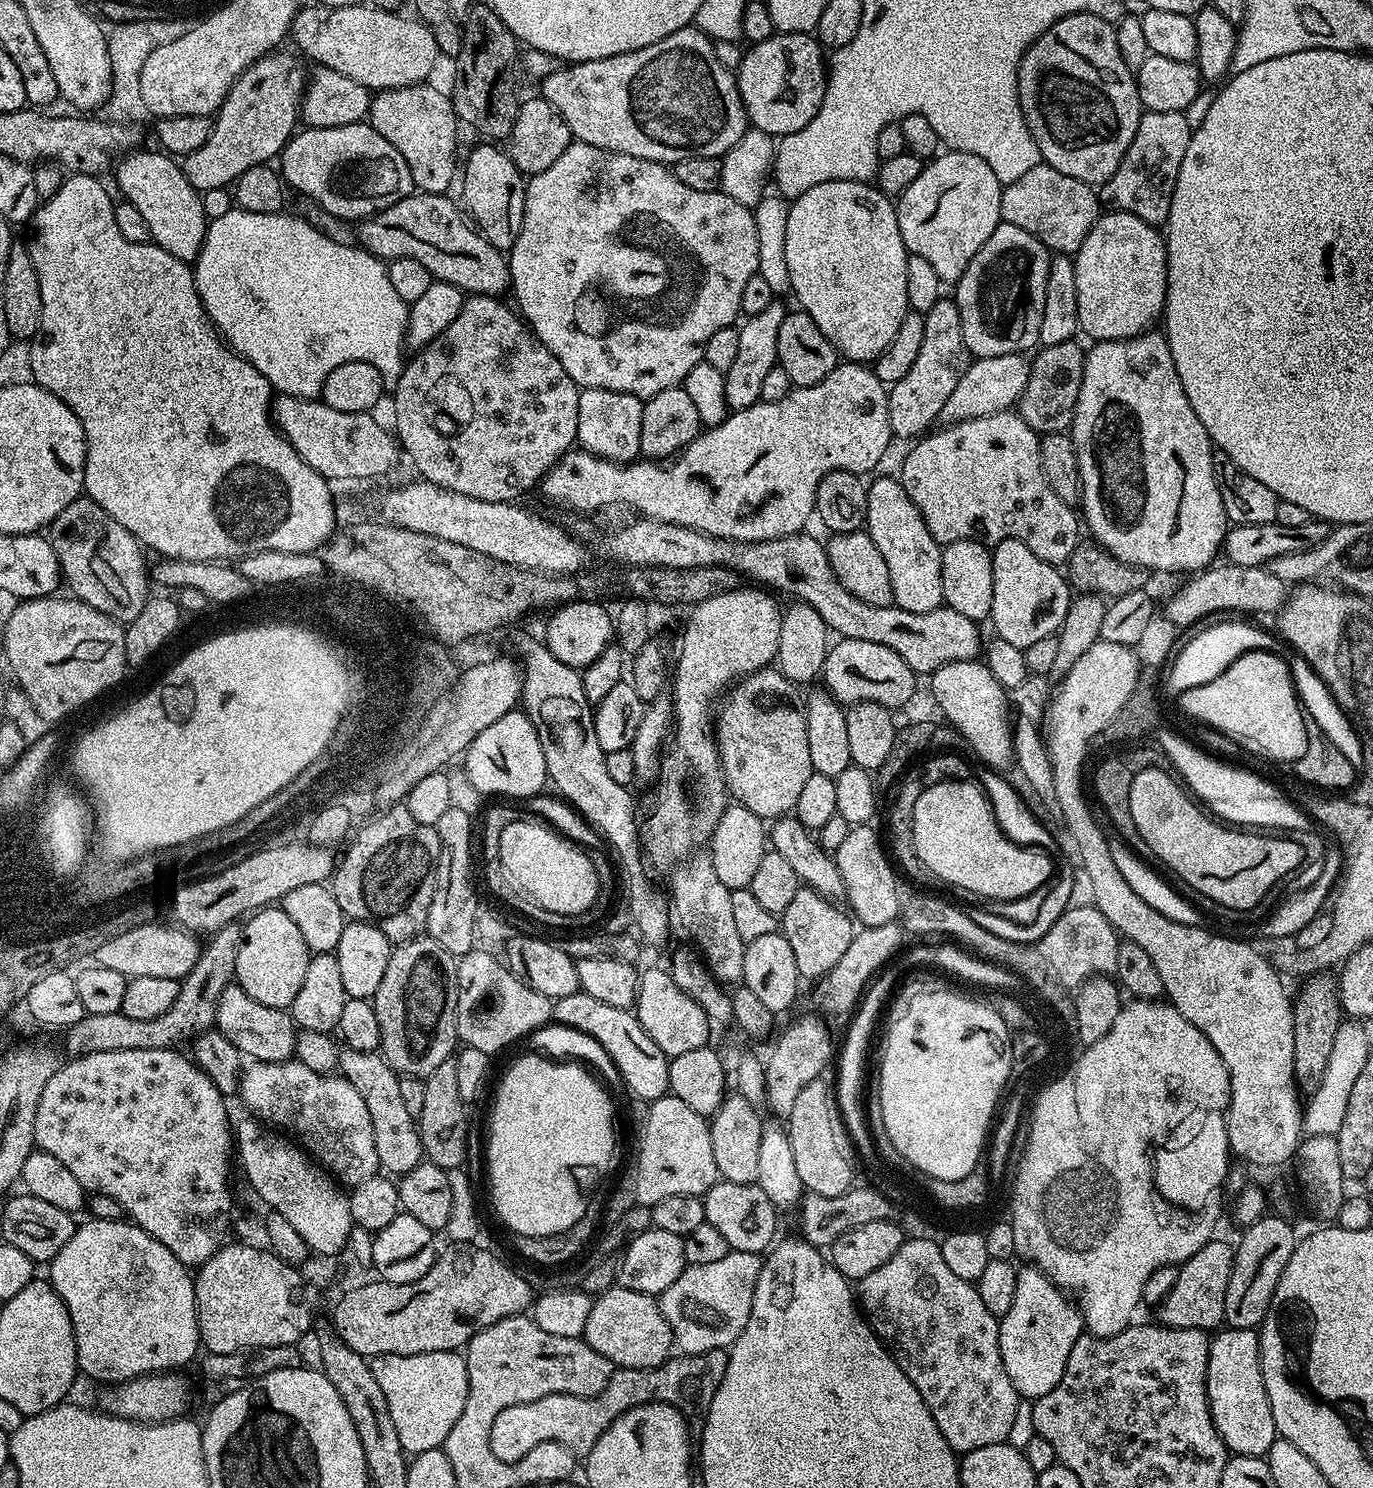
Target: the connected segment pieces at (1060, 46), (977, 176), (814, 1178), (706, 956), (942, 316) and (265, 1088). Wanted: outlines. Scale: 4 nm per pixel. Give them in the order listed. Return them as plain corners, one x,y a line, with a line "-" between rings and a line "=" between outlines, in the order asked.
1089,12
1070,14
1056,20
1024,51
1016,72
1016,94
1019,111
1023,112
1040,151
1040,159
1070,178
1099,186
1112,177
1122,162
1142,115
1140,95
1134,73
1118,54
1118,38
1111,20
1103,20
=
945,151
921,167
918,178
898,198
896,217
902,242
911,255
926,258
945,285
954,286
966,266
982,250
986,238
1002,222
999,178
982,158
965,152
=
821,1078
802,1086
802,1094
794,1101
794,1110
786,1118
790,1150
794,1150
794,1167
811,1195
834,1198
853,1187
856,1176
857,1151
853,1148
843,1118
835,1087
=
700,855
689,859
671,877
673,880
672,892
670,891
670,908
674,913
675,923
677,920
681,930
696,943
692,944
705,966
708,967
710,975
721,986
736,986
744,979
746,941
742,938
742,934
738,934
734,922
734,913
730,906
732,889
722,886
722,882
718,882
718,874
714,874
711,855
=
941,298
924,313
925,332
922,334
922,346
918,349
918,358
910,366
906,378
888,388
888,409
893,437
911,441
921,437
939,417
942,405
958,382
966,374
970,363
970,353
962,338
962,318
958,314
955,299
=
295,1058
274,1062
258,1060
248,1065
240,1074
238,1097
252,1111
249,1113
255,1119
294,1138
295,1143
341,1185
354,1186
377,1175
380,1163
378,1150
374,1150
374,1125
370,1123
370,1110
366,1110
366,1102
348,1080
339,1074
318,1074
318,1070
302,1066
302,1062

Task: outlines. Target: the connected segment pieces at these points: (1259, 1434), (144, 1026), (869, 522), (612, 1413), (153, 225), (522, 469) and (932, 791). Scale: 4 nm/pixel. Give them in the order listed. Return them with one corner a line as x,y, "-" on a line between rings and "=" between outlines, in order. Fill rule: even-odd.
1225,1327
1211,1337
1206,1390
1212,1421
1229,1453
1267,1457
1270,1446
1278,1439
1278,1433
1260,1369
1260,1337
1257,1329
=
233,922
211,933
207,940
201,947
198,962
194,962
194,970
190,970
190,974
186,974
180,981
178,998
174,998
166,1014
158,1014
158,1018
149,1020
126,1018
126,1014
121,1011
93,1016
86,1014
73,1028
63,1033
64,1044
72,1051
71,1055
77,1057
83,1056
85,1052
176,1048
183,1040
191,1042
203,1032
209,1031
215,1025
223,991
233,983
236,975
238,950
244,941
244,933
239,923
=
895,475
880,476
873,484
867,485
868,505
866,506
866,518
864,523
869,538
878,546
882,553
882,559
886,562
886,570
890,570
890,590
892,591
892,603
902,610
910,610
914,614
929,612
944,604
942,594
942,558
940,553
942,546
930,534
918,506
910,502
906,490
900,485
=
723,1348
710,1350
706,1354
673,1354
653,1368
616,1368
610,1382
598,1394
593,1396
575,1396
574,1394
550,1394
538,1398
534,1402
506,1406
498,1418
494,1418
494,1426
490,1426
490,1450
494,1450
494,1458
503,1464
517,1464
534,1446
539,1444
561,1444
577,1457
587,1457
588,1451
602,1438
602,1434
626,1410
634,1410
643,1404
669,1404
682,1413
693,1429
704,1426
704,1419
710,1410
710,1402
714,1402
714,1394
718,1394
718,1386
722,1386
722,1378
726,1378
728,1352
=
133,150
115,165
116,184
127,203
132,204
146,218
150,226
151,243
174,254
174,258
195,261
204,244
210,220
205,216
201,193
186,178
183,167
163,151
=
469,295
465,299
462,310
458,313
458,318
438,334
424,348
415,353
416,356
407,361
404,366
404,372
398,378
394,386
396,392
392,396
392,408
396,411
395,435
398,437
399,447
402,449
405,457
412,459
412,464
417,468
419,475
427,480
429,484
436,484
439,488
445,488
458,494
466,494
470,498
478,498
482,502
509,502
519,501
523,492
528,492
531,488
535,489
540,481
544,479
558,461
577,443
578,434
578,398
581,389
562,370
562,362
541,340
532,333
527,323
511,307
504,305
503,299
494,296
473,296
=
971,779
944,780
941,784
929,784
921,791
918,802
914,802
913,848
924,855
924,860
930,861
932,868
940,871
940,877
950,877
952,888
965,888
976,898
984,892
992,892
1009,894
1019,901
1022,896
1028,896
1040,887
1043,889
1054,872
1053,862
1051,864
1044,853
1047,851
1015,844
1004,835
983,788

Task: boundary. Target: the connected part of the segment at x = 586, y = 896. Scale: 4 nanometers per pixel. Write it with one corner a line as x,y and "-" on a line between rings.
518,818
514,822
510,822
510,826
506,826
506,830
502,830
502,838
498,838
498,859
502,866
506,866
507,872
515,877
515,881
526,890
530,899
538,907
553,911
555,915
575,918
580,918
583,912
588,912
591,908
593,910
599,898
600,884
598,874
595,873
594,866
587,858
585,849
560,835
548,824
537,822
532,818
525,819

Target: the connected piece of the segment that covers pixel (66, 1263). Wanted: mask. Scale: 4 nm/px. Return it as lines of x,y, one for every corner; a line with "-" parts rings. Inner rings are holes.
88,1218
85,1224
81,1223
75,1234
58,1250
58,1254
47,1265
47,1279
50,1281
52,1288
62,1298
66,1310
70,1314
70,1322
74,1330
76,1339
76,1367
81,1373
84,1372
92,1380
101,1380
101,1385
111,1386
121,1384
123,1380
133,1380
139,1376
151,1376
153,1374
163,1374
169,1370
180,1370
183,1364
188,1364
195,1354
196,1348
201,1347
200,1331
196,1321
196,1286
194,1283
193,1273
187,1264
178,1262
162,1242
158,1242
146,1230
142,1230
134,1223
125,1222
123,1219
118,1220
98,1220

